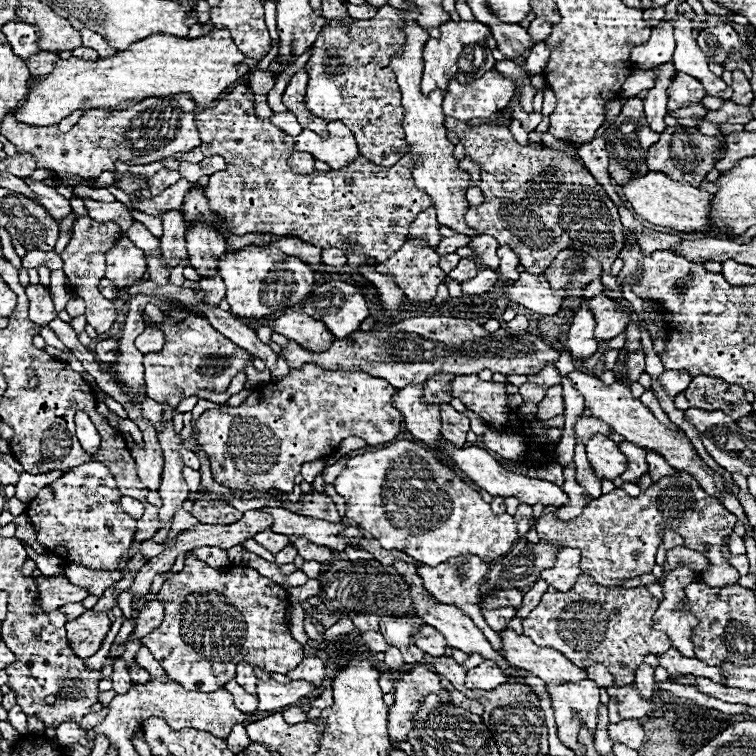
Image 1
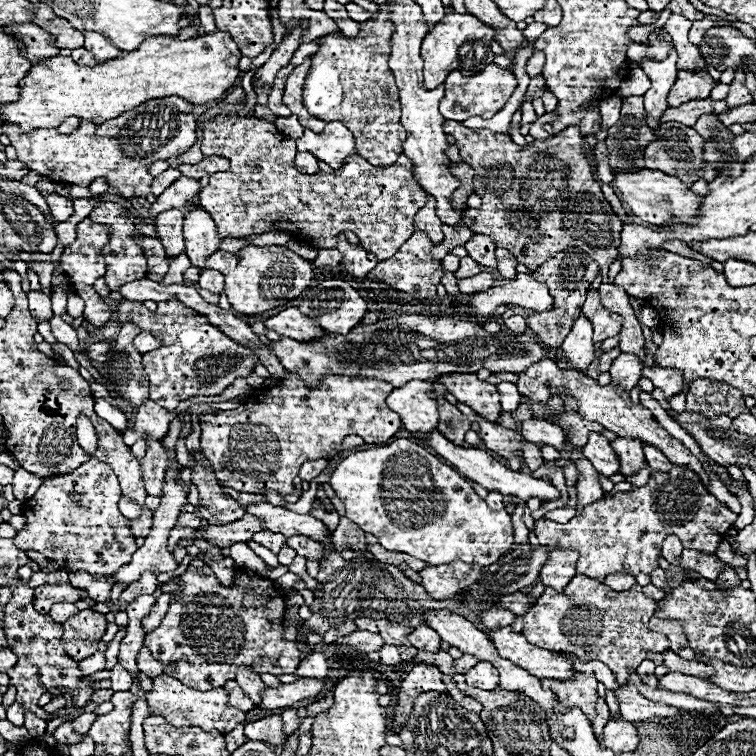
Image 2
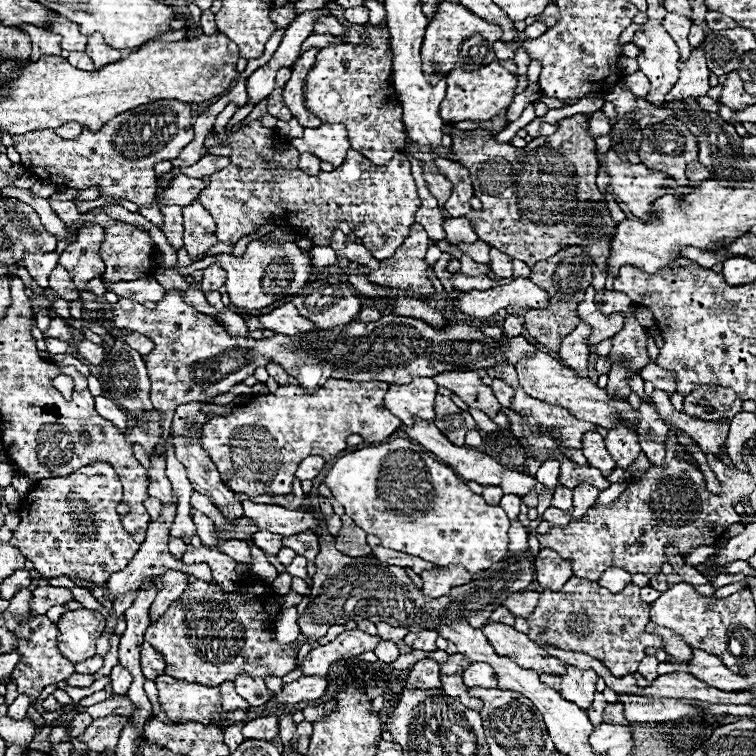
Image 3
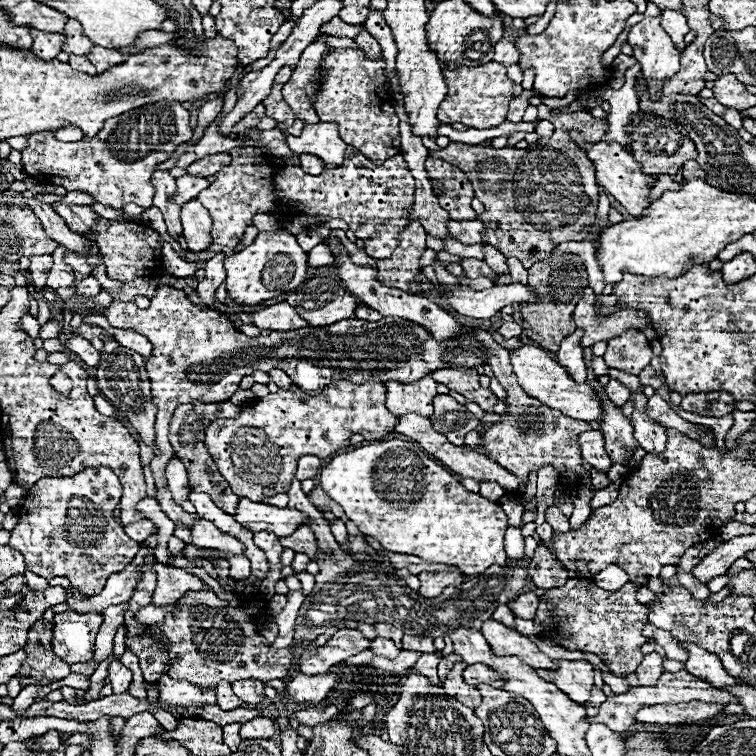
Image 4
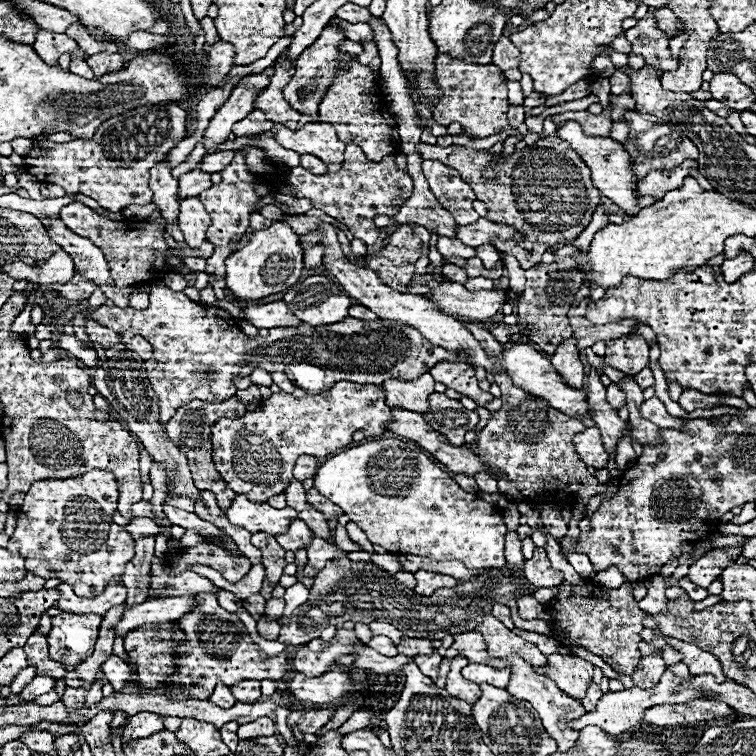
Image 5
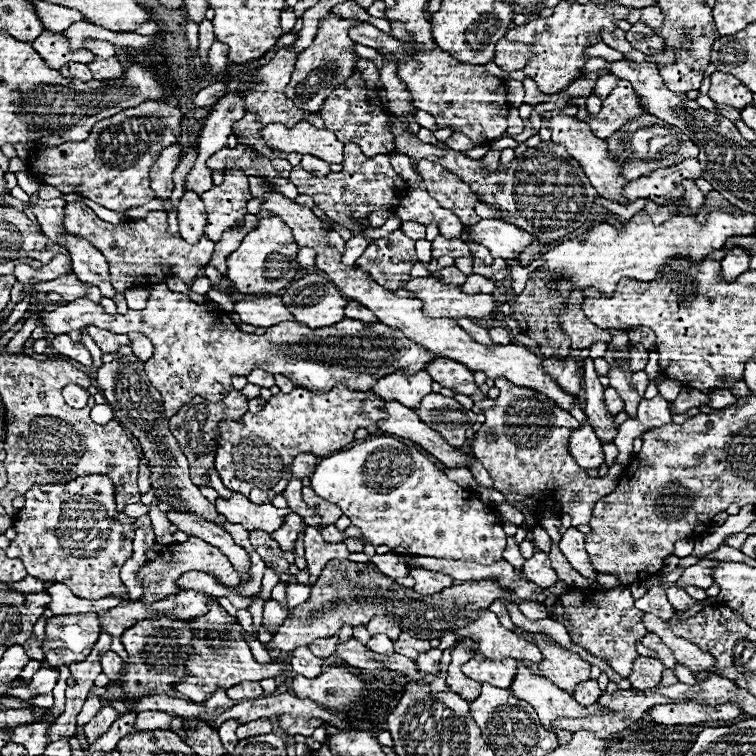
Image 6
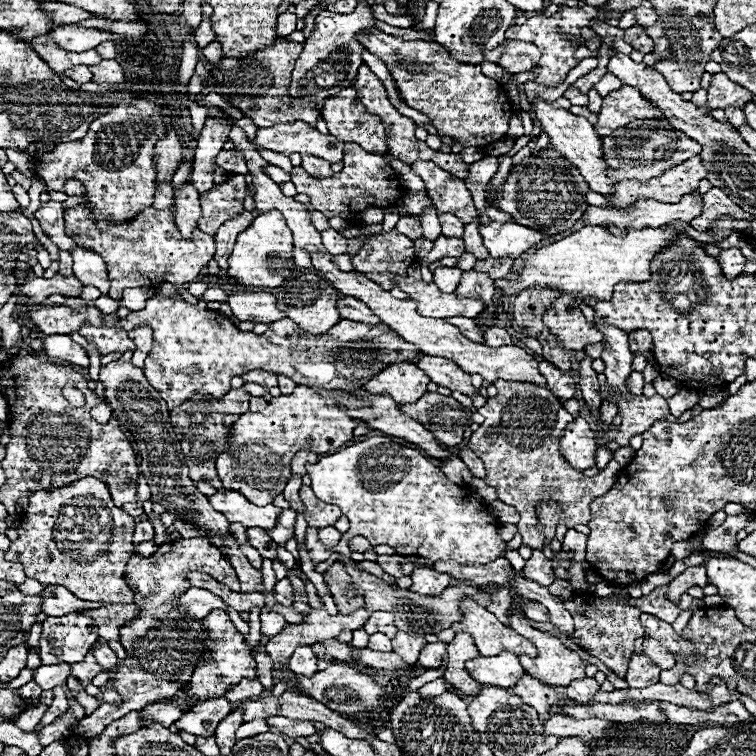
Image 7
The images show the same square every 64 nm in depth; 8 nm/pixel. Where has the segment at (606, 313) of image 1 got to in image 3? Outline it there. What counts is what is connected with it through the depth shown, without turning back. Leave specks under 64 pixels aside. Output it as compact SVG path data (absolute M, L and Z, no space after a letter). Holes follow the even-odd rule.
M600 310L592 312L590 316L582 316L588 324L592 324L592 334L588 338L588 344L598 344L606 338L616 336L622 330L624 316L622 314L602 314Z

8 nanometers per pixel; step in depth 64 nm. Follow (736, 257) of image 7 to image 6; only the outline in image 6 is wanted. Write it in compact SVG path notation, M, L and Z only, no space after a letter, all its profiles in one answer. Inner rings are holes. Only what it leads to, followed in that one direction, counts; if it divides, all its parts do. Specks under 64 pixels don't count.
M734 248L726 254L726 258L720 262L722 264L722 274L726 282L734 282L742 272L750 270L750 256L742 248Z

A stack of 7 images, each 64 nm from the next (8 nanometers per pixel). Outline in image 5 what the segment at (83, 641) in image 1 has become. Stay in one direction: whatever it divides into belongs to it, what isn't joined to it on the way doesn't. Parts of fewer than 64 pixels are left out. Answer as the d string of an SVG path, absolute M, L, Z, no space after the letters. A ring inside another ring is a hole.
M60 612L58 616L52 616L52 630L48 634L52 660L58 660L66 666L76 666L90 658L100 622L102 616L98 614Z

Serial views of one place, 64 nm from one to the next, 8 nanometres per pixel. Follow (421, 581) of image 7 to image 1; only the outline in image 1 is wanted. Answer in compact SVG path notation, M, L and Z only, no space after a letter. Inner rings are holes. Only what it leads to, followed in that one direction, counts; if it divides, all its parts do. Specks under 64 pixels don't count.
M466 554L466 556L456 556L456 558L450 558L446 560L444 564L438 564L436 568L418 568L418 574L422 576L424 580L424 588L440 602L446 602L446 604L454 604L458 608L462 608L466 614L470 614L470 618L474 620L474 624L478 624L478 628L482 628L482 632L486 634L486 628L488 624L484 622L484 616L480 614L480 584L486 576L486 572L490 570L490 562L482 560L480 556L474 556L474 554Z

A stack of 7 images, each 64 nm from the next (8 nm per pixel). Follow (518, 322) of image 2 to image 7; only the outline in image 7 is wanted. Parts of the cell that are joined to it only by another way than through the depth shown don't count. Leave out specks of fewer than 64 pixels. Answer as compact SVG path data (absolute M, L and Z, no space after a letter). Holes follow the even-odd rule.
M498 326L486 328L484 330L484 338L486 338L486 346L490 346L490 348L498 348L498 346L512 344L512 338L506 332L506 328L498 328Z

